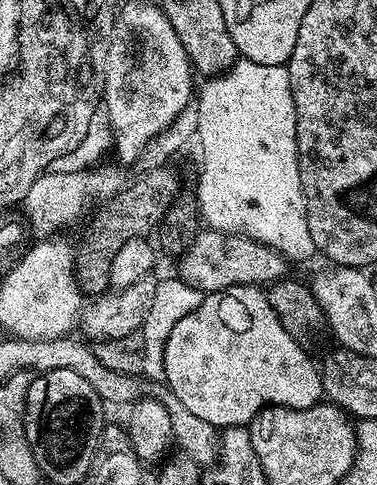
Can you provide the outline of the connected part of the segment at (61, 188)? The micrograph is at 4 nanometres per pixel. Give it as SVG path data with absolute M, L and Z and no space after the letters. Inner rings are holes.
M93 166L85 172L78 173L52 173L45 171L32 182L28 194L20 203L20 212L24 217L29 231L34 232L35 237L50 238L61 228L74 224L82 216L82 211L89 206L93 200L105 202L112 196L118 195L124 187L122 172L118 168L102 168Z

